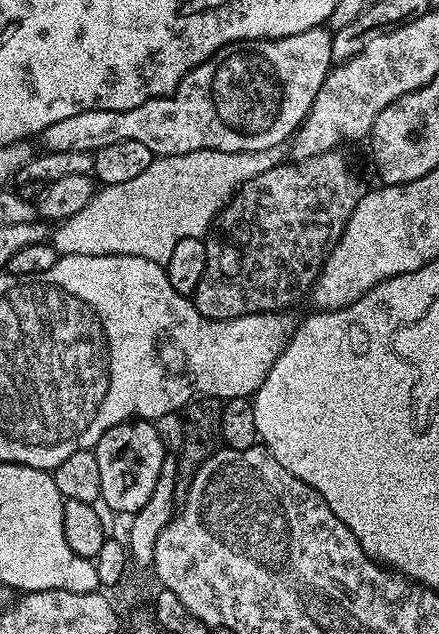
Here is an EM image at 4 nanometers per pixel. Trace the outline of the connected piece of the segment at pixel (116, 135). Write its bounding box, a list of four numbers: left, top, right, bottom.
[42,27,334,157]

